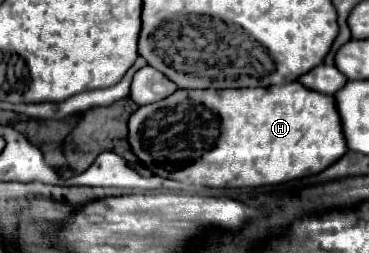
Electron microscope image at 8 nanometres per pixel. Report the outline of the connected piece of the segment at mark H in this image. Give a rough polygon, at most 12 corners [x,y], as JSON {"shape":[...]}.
{"shape":[[193,91],[139,107],[149,169],[201,187],[317,175],[349,149],[335,97]]}

